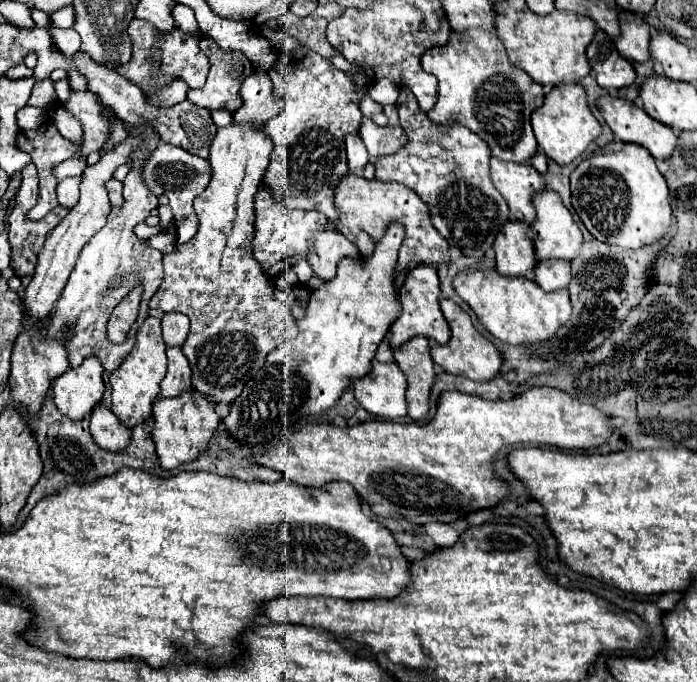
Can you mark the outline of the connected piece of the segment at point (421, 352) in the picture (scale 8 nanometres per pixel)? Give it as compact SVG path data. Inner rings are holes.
M424 336L410 338L406 344L394 350L394 362L408 378L408 388L406 388L408 416L412 420L424 420L428 414L430 386L436 376L434 362L430 358L428 338Z

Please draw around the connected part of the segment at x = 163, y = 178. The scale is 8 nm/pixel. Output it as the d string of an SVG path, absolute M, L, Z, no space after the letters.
M160 142L158 148L152 152L152 158L148 158L148 162L144 162L144 180L146 180L148 188L156 196L166 194L170 198L170 206L174 212L174 226L176 226L180 244L188 242L198 230L198 218L196 218L192 202L208 186L210 178L212 178L212 166L208 160L196 158L196 156L188 154L186 150L168 146L164 142Z

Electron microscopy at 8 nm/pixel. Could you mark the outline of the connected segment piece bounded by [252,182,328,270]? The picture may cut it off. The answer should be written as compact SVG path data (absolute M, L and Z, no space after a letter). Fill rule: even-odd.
M264 182L260 184L258 194L254 198L254 208L256 208L256 222L254 222L256 232L254 232L254 240L252 240L252 248L254 248L252 256L258 260L258 264L264 270L272 268L278 262L306 258L308 238L316 230L324 230L328 226L328 218L324 218L324 214L320 214L316 210L292 210L286 204L278 202Z

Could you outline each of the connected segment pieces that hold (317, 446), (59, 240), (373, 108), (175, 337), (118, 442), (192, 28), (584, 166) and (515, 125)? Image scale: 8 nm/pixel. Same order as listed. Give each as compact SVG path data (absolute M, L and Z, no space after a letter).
M530 388L512 400L494 402L452 390L440 394L436 414L424 426L394 424L382 420L368 420L344 428L334 424L302 424L292 434L291 440L281 439L272 450L264 452L262 456L254 456L252 462L278 470L286 480L300 486L324 486L332 480L344 480L356 490L360 500L366 502L376 516L402 516L412 524L454 522L460 520L460 514L464 518L470 512L492 508L508 496L508 486L492 472L492 458L500 448L522 442L550 444L564 450L592 448L604 444L608 434L612 434L612 426L608 426L606 414L600 414L600 410L594 406L574 402L574 398L556 388Z
M126 138L120 146L116 146L112 152L104 152L102 158L94 164L94 166L88 166L86 172L84 172L84 180L82 180L82 186L80 186L80 200L78 204L68 212L68 216L48 234L46 238L46 244L38 256L38 266L36 266L36 274L32 276L28 288L26 288L26 294L24 294L24 310L30 318L36 318L36 320L42 320L44 316L48 316L54 308L54 302L60 298L66 282L68 282L68 276L70 272L74 270L74 264L78 260L78 254L80 250L84 248L84 244L88 242L90 236L94 236L106 222L106 216L110 214L112 206L110 206L110 200L108 200L108 194L104 190L104 182L112 178L114 170L120 166L120 164L126 164L128 162L128 154L138 146L138 138Z
M366 94L366 98L362 100L362 104L360 104L360 110L362 110L362 114L364 116L372 116L372 114L378 114L378 112L382 112L382 106L378 104L378 102L374 102L368 94Z
M179 312L167 313L167 320L164 319L165 333L162 334L166 346L182 346L189 332L189 319Z
M104 402L92 410L90 432L98 446L104 450L118 452L124 450L124 446L130 442L130 428L126 428Z
M182 4L176 6L174 18L176 18L176 26L178 26L184 34L190 34L190 36L200 34L200 26L198 26L198 22L196 22L196 18L194 18L194 10L192 10L192 8L182 6Z
M614 140L582 160L570 174L572 206L588 232L620 248L642 248L662 238L672 222L668 186L644 146Z
M476 28L452 32L446 46L430 48L422 54L422 68L438 78L438 100L428 112L438 124L460 122L480 134L500 160L518 164L528 162L536 154L536 138L530 126L530 114L544 100L544 90L522 68L510 64L504 44L494 32Z

